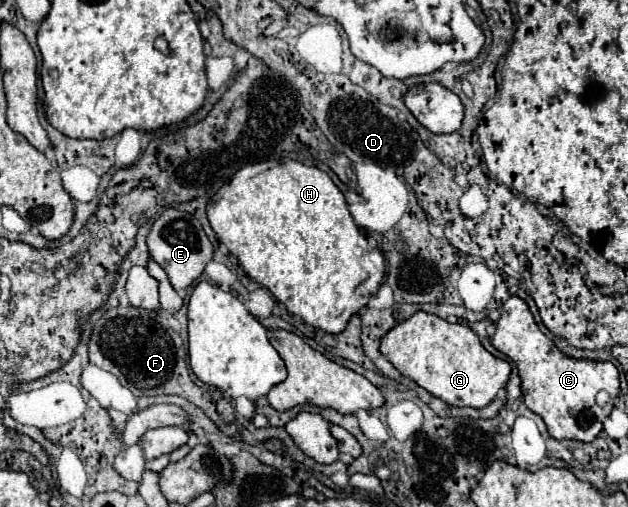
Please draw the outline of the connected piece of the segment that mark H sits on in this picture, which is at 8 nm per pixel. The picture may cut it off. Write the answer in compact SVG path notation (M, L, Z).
M283 159L247 165L223 185L207 205L207 217L219 241L239 259L243 271L271 291L271 295L287 305L287 311L299 315L305 323L327 333L341 333L351 315L359 313L379 291L385 279L385 257L379 249L369 247L367 237L355 225L349 205L331 181L331 177L303 163Z

